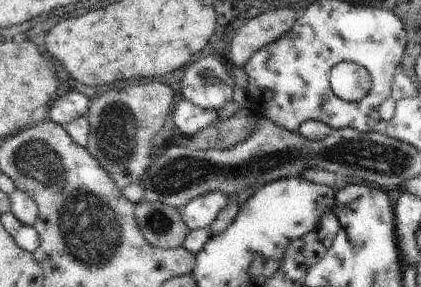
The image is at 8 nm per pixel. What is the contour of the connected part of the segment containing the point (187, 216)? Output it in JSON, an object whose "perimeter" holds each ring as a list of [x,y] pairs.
{"perimeter":[[[216,191],[200,195],[182,209],[182,223],[188,227],[188,231],[208,229],[228,201],[232,201],[230,195],[216,193]]]}

